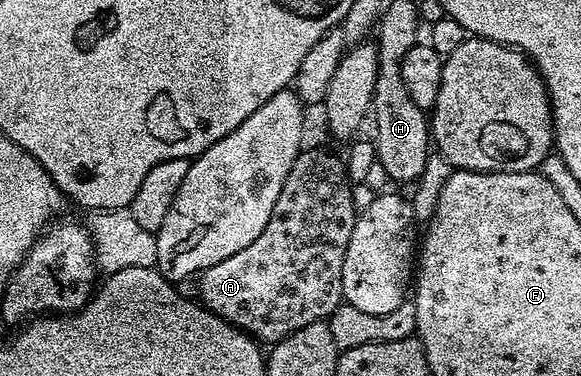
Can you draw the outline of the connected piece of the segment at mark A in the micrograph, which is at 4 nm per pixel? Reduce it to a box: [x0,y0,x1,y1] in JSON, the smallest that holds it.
[197,148,358,344]

